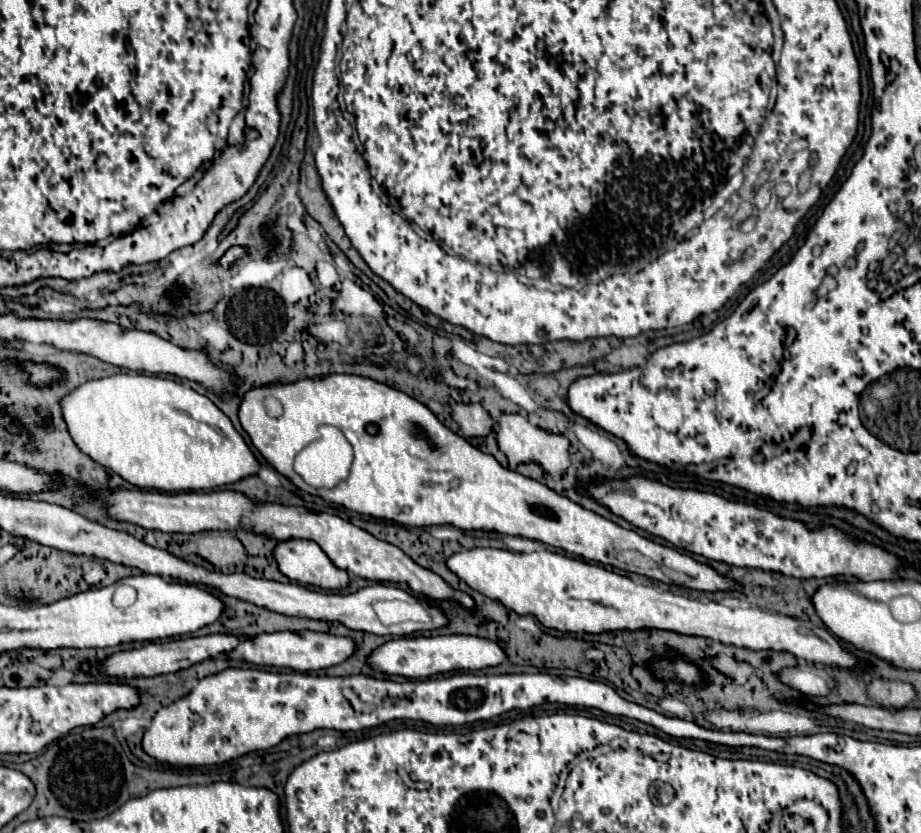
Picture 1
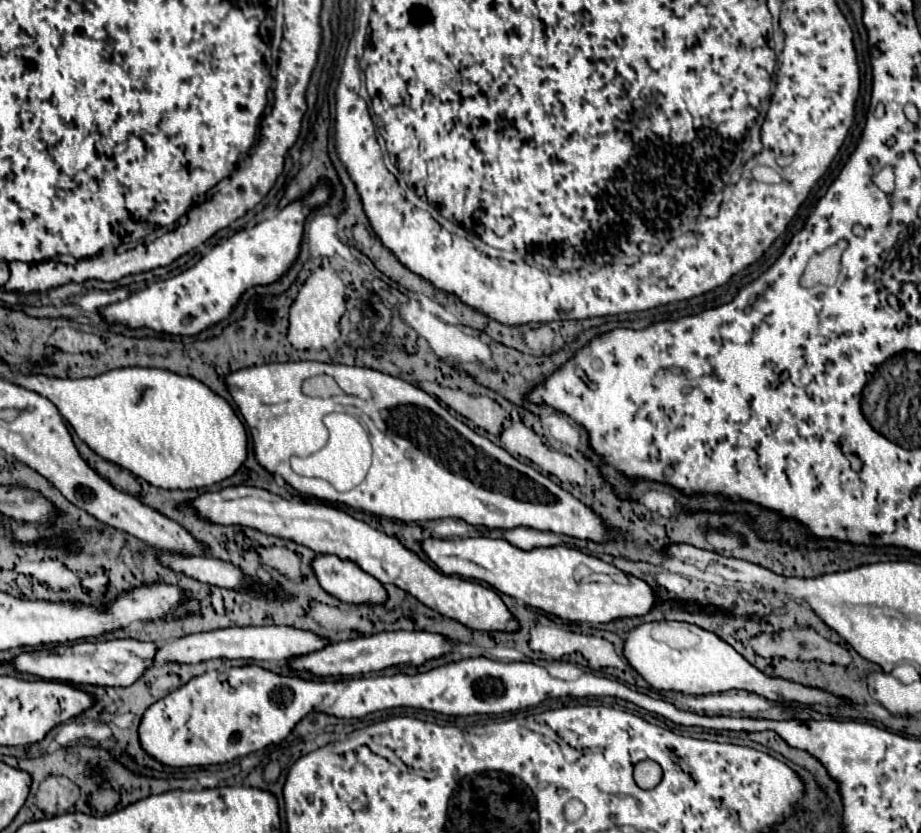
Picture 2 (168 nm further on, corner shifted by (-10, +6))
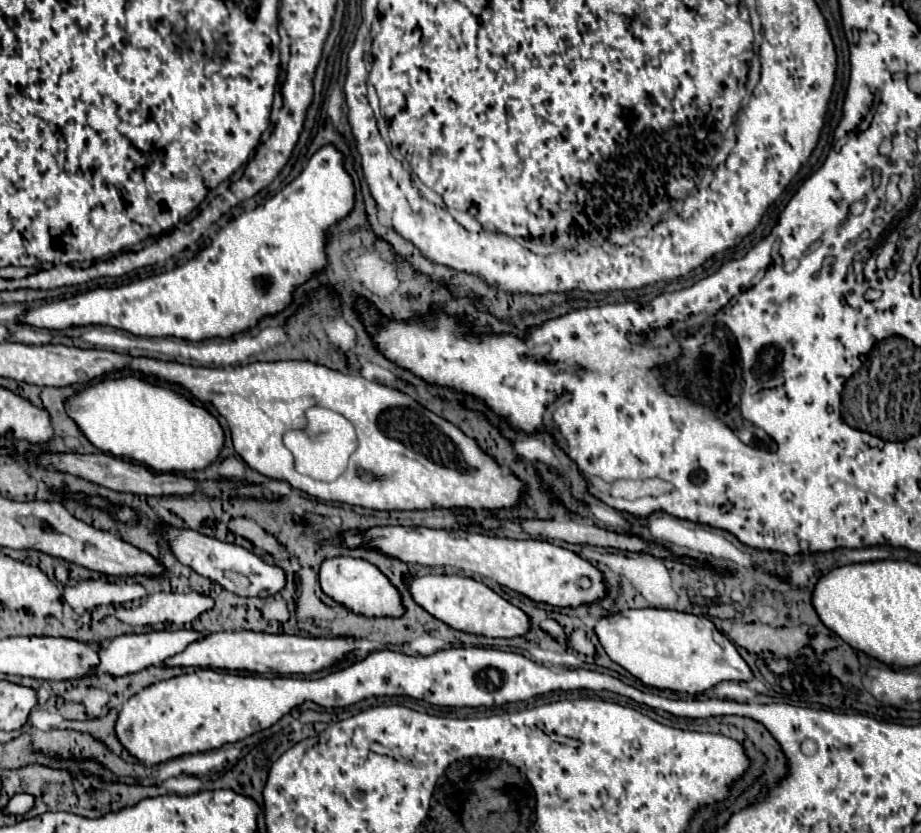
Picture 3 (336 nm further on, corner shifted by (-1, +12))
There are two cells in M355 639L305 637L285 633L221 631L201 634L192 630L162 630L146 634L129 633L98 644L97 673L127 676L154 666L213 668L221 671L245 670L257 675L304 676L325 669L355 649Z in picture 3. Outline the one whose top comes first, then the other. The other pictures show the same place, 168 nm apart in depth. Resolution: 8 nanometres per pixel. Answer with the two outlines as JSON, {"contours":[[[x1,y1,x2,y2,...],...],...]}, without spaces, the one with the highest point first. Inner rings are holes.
{"contours":[[[162,630,151,631,146,634,129,633,122,636,111,638,107,642,98,644,96,651,99,656,99,664,95,665,97,673,112,674,112,676,127,676,141,672,142,669,148,667,159,666,163,661,166,661,170,656,182,652,188,644,201,638,203,634,192,630]],[[254,631,210,632,188,644,182,652,170,656,161,666,213,668,221,671,245,670,263,676,304,676,334,665,349,652,353,652,355,643,355,639,351,638,327,639]]]}

